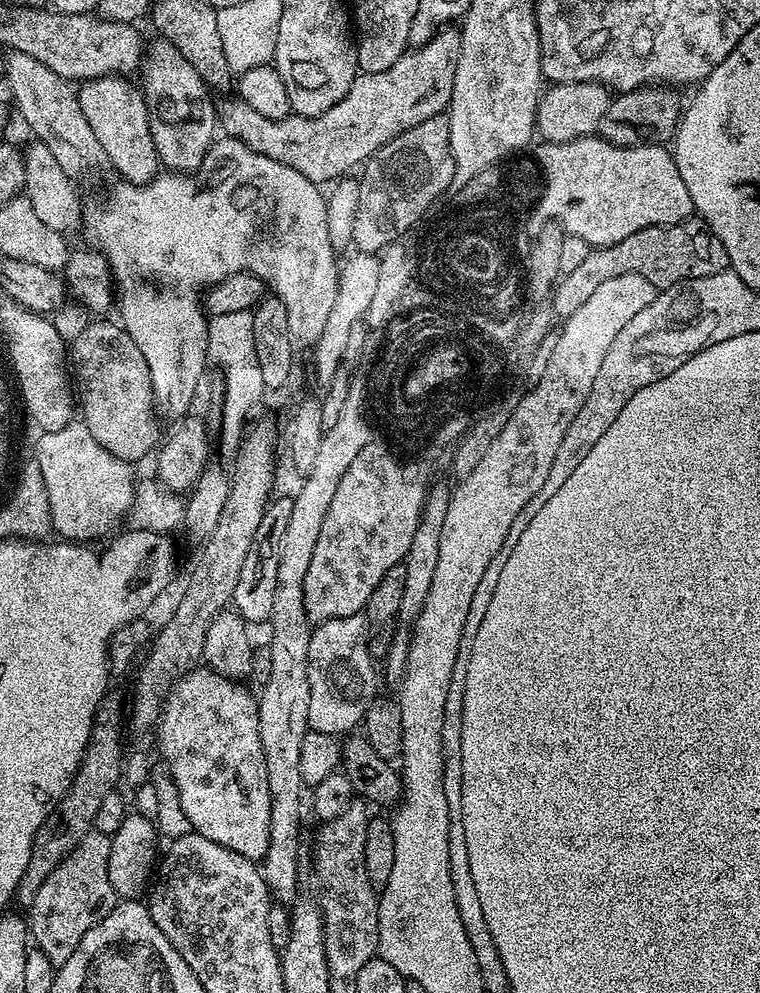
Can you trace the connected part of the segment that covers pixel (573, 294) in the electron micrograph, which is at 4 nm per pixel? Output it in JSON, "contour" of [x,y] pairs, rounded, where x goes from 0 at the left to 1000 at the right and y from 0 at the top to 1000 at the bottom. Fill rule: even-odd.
{"contour":[[[907,220],[882,228],[855,228],[850,232],[839,232],[839,236],[829,236],[829,240],[818,240],[818,244],[808,244],[805,248],[779,250],[771,256],[771,261],[758,271],[741,275],[724,297],[728,314],[725,317],[737,318],[736,320],[753,318],[755,312],[761,312],[761,308],[766,308],[766,304],[771,304],[771,300],[776,300],[776,296],[782,296],[782,292],[787,292],[787,288],[792,288],[792,284],[803,284],[803,280],[818,280],[818,276],[839,276],[845,280],[850,280],[850,284],[855,284],[866,292],[872,292],[899,282],[945,276],[958,269],[955,248],[950,248],[950,244],[945,244],[942,237],[932,231],[925,222]]]}

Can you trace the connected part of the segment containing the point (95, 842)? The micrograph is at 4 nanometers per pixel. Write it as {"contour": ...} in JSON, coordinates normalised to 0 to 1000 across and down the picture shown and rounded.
{"contour":[[[133,838],[113,839],[108,848],[103,848],[103,852],[97,852],[89,863],[70,876],[66,884],[50,892],[50,900],[45,900],[39,911],[42,919],[36,919],[34,930],[46,954],[66,965],[72,976],[80,975],[87,965],[103,957],[103,949],[113,945],[113,937],[139,924],[155,909],[143,881],[146,848],[147,843]]]}

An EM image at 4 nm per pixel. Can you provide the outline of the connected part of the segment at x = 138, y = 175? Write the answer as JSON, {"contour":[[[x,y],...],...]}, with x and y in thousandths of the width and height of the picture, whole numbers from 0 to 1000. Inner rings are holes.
{"contour":[[[162,76],[112,81],[104,86],[103,96],[108,115],[113,115],[113,123],[118,123],[124,139],[129,139],[134,151],[139,151],[142,165],[153,168],[167,184],[192,185],[207,177],[212,168],[211,157],[197,135],[197,115],[188,92],[168,81],[172,80]]]}

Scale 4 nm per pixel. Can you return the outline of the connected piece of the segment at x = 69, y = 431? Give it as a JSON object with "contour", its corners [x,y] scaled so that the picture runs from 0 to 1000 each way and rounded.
{"contour":[[[96,423],[76,435],[54,436],[50,441],[51,442],[45,449],[45,459],[47,461],[49,467],[46,467],[46,470],[53,476],[53,479],[57,481],[58,493],[62,497],[63,509],[67,512],[67,526],[70,535],[75,535],[79,539],[82,539],[78,541],[82,541],[83,543],[87,543],[92,546],[121,546],[121,543],[124,542],[129,542],[137,539],[137,541],[141,541],[147,535],[151,535],[153,533],[150,532],[154,530],[157,525],[159,527],[167,521],[168,514],[175,508],[179,480],[176,481],[176,475],[172,472],[175,471],[172,466],[170,464],[157,462],[153,458],[145,457],[142,453],[129,448],[129,445],[125,444],[122,437],[118,436],[117,431],[111,428],[109,424],[105,423]]]}

